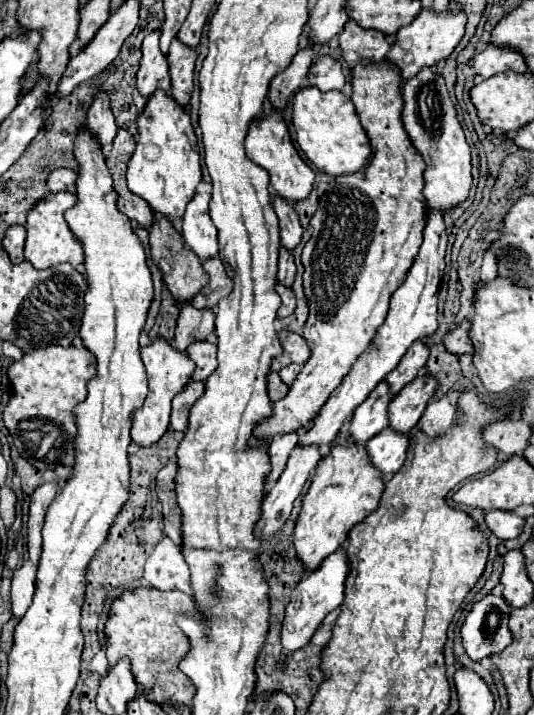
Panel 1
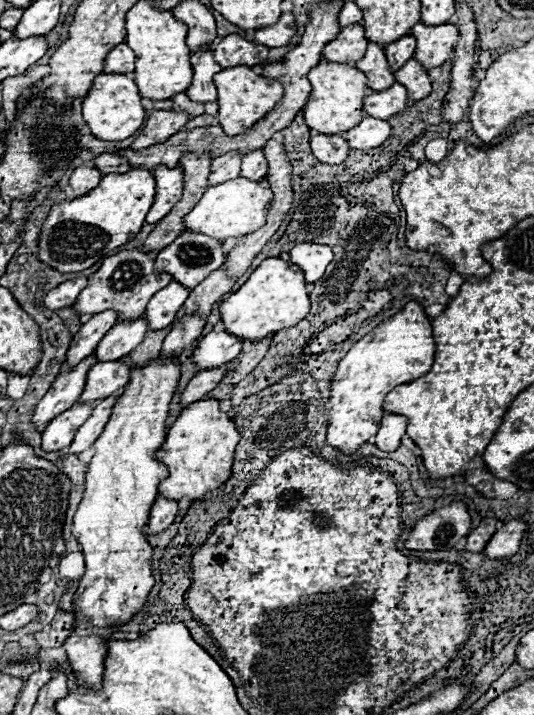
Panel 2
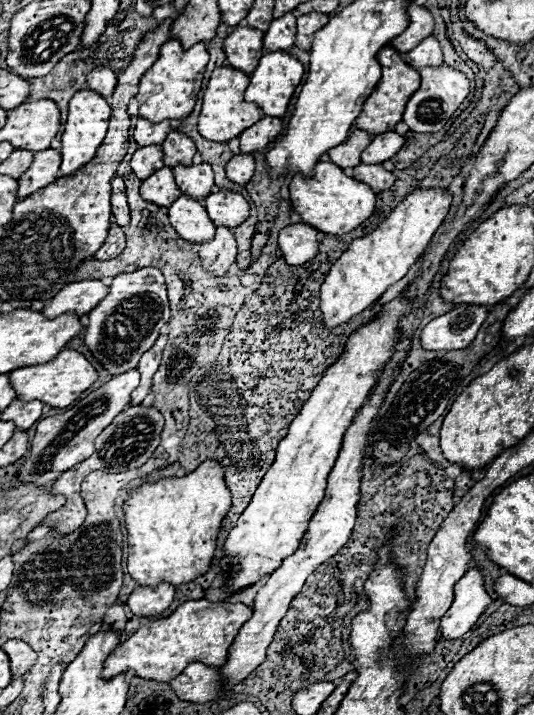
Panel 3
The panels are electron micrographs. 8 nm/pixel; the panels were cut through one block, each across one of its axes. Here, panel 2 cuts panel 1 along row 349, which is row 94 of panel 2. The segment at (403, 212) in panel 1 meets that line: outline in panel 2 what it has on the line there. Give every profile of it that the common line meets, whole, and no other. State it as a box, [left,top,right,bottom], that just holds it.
[304,60,372,134]

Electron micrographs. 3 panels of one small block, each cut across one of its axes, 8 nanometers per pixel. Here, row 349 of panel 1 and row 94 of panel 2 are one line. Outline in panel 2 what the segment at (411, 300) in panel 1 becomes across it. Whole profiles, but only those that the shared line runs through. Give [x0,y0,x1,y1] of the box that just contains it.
[364,84,408,120]

